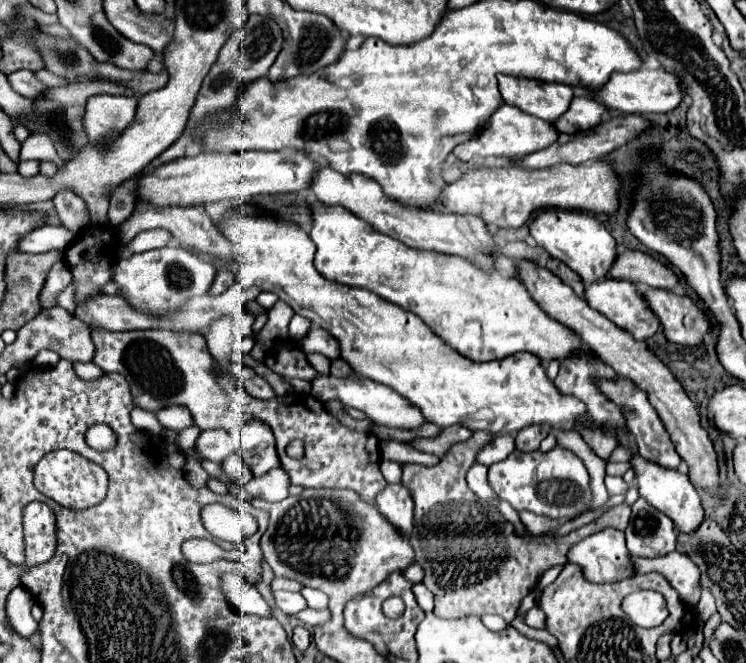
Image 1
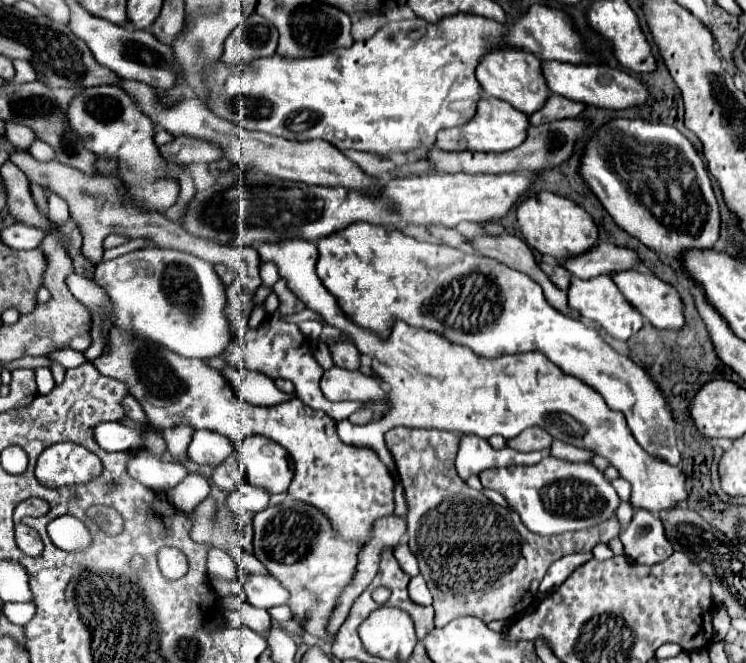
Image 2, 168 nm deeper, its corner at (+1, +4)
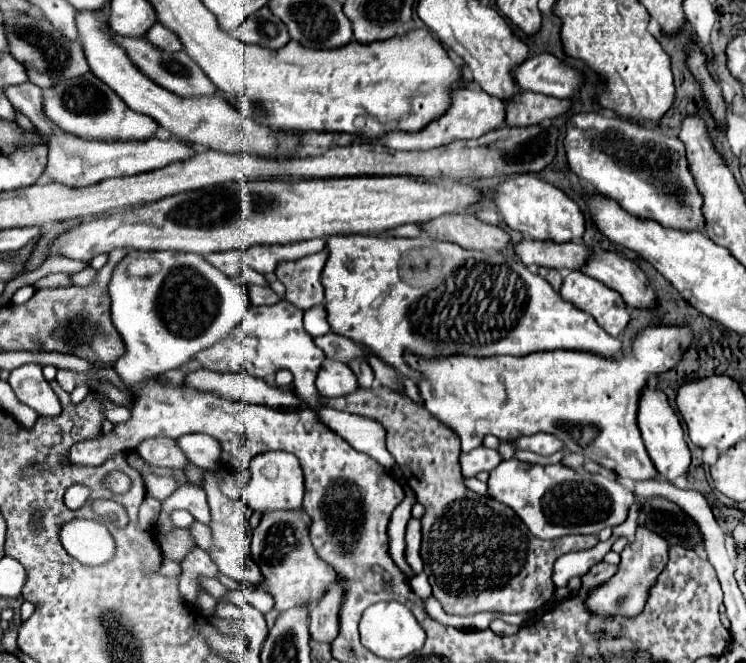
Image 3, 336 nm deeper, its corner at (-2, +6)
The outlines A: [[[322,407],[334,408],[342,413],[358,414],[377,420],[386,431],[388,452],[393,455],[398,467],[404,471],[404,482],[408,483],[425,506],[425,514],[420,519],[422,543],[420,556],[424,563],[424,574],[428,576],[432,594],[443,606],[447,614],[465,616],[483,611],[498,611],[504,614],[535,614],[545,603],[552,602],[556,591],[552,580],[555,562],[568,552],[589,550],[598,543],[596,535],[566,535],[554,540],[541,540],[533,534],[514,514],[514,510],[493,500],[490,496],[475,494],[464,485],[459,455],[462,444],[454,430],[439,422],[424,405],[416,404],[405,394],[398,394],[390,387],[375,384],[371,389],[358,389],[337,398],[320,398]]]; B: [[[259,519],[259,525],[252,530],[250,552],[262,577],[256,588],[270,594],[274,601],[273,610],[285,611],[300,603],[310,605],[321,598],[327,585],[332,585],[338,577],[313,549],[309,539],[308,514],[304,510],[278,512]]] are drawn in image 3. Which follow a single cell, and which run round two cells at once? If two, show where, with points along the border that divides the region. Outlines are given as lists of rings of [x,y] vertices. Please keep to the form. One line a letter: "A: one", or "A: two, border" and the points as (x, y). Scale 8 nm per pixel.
A: one
B: one

